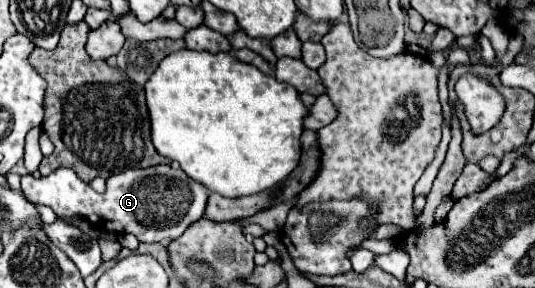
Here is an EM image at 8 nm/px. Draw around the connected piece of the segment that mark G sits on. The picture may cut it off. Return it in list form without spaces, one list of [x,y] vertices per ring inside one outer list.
[[[157,165],[157,167],[147,167],[147,169],[127,169],[117,175],[111,175],[107,179],[107,191],[103,195],[95,193],[85,181],[81,181],[73,169],[57,169],[51,175],[39,177],[39,179],[33,175],[23,175],[21,189],[29,201],[49,205],[57,217],[79,215],[97,229],[111,229],[115,233],[133,233],[143,243],[169,243],[169,241],[177,239],[193,221],[203,217],[205,203],[209,197],[209,191],[201,183],[193,181],[185,171],[173,169],[171,165]]]

